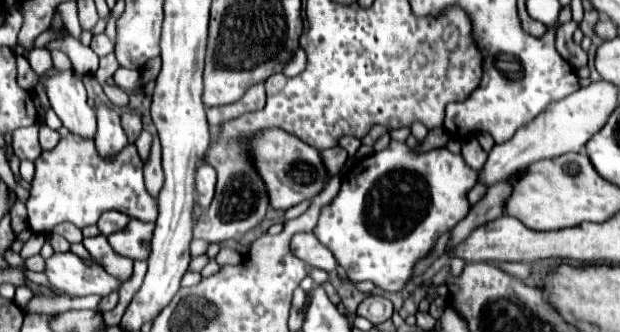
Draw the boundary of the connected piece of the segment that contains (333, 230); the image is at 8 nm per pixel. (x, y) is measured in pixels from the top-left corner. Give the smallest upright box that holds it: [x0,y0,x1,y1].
[315,142,477,292]

